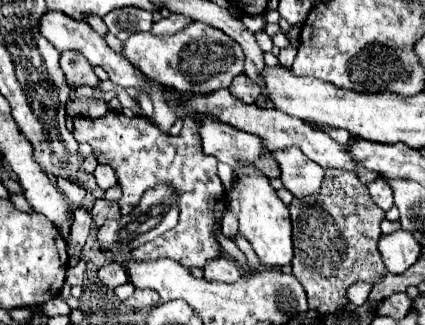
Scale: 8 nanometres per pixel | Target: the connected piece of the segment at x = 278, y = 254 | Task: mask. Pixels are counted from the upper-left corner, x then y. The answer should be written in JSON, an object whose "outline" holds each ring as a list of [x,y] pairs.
{"outline":[[[242,166],[238,170],[238,186],[228,194],[228,208],[236,214],[240,224],[240,234],[252,244],[256,256],[264,266],[282,268],[292,264],[294,244],[292,244],[292,220],[290,208],[276,196],[276,190],[270,186],[268,178],[262,176],[254,166]]]}

